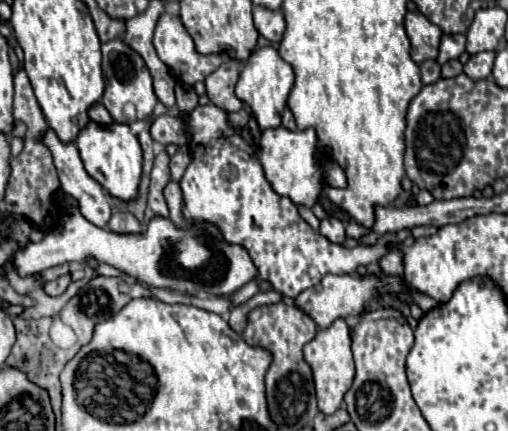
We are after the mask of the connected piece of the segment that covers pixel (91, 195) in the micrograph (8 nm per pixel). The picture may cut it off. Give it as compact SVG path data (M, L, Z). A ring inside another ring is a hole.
M47 129L41 137L41 143L51 151L53 155L53 165L59 173L59 181L61 181L61 189L75 197L79 201L79 209L83 213L85 219L89 219L91 223L95 223L97 227L107 227L109 223L109 217L111 217L111 207L109 207L109 201L107 201L107 195L103 191L103 187L99 183L95 183L95 179L91 179L91 175L87 175L85 167L83 167L83 161L79 157L79 151L77 151L77 145L71 141L71 143L63 143L59 141L59 137L55 135L53 129Z

